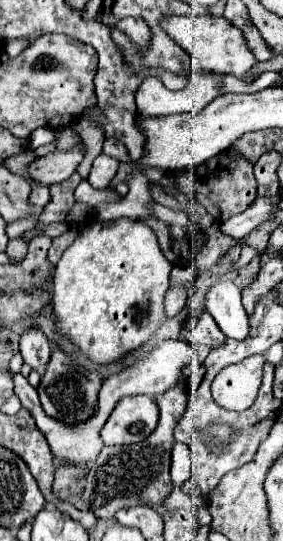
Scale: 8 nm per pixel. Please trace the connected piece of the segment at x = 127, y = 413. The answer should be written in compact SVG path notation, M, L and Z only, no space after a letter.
M126 396L112 410L102 440L106 444L136 444L158 426L158 406L150 396Z

